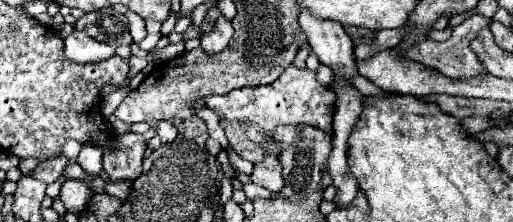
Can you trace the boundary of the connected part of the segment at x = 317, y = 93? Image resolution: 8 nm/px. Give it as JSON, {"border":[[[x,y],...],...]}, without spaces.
{"border":[[[287,67],[281,73],[281,77],[271,85],[243,87],[243,89],[231,91],[227,95],[207,95],[205,107],[213,109],[221,117],[221,127],[225,129],[225,135],[229,139],[229,147],[243,159],[255,163],[255,161],[263,159],[263,149],[255,147],[255,143],[251,143],[243,137],[243,129],[241,129],[239,121],[257,123],[265,131],[271,131],[273,127],[285,125],[285,123],[309,123],[309,125],[319,127],[333,135],[333,129],[331,129],[333,127],[333,115],[331,115],[333,101],[335,101],[335,93],[329,91],[327,87],[323,87],[321,83],[317,83],[315,71],[309,71],[309,69],[301,71],[297,67]]]}

